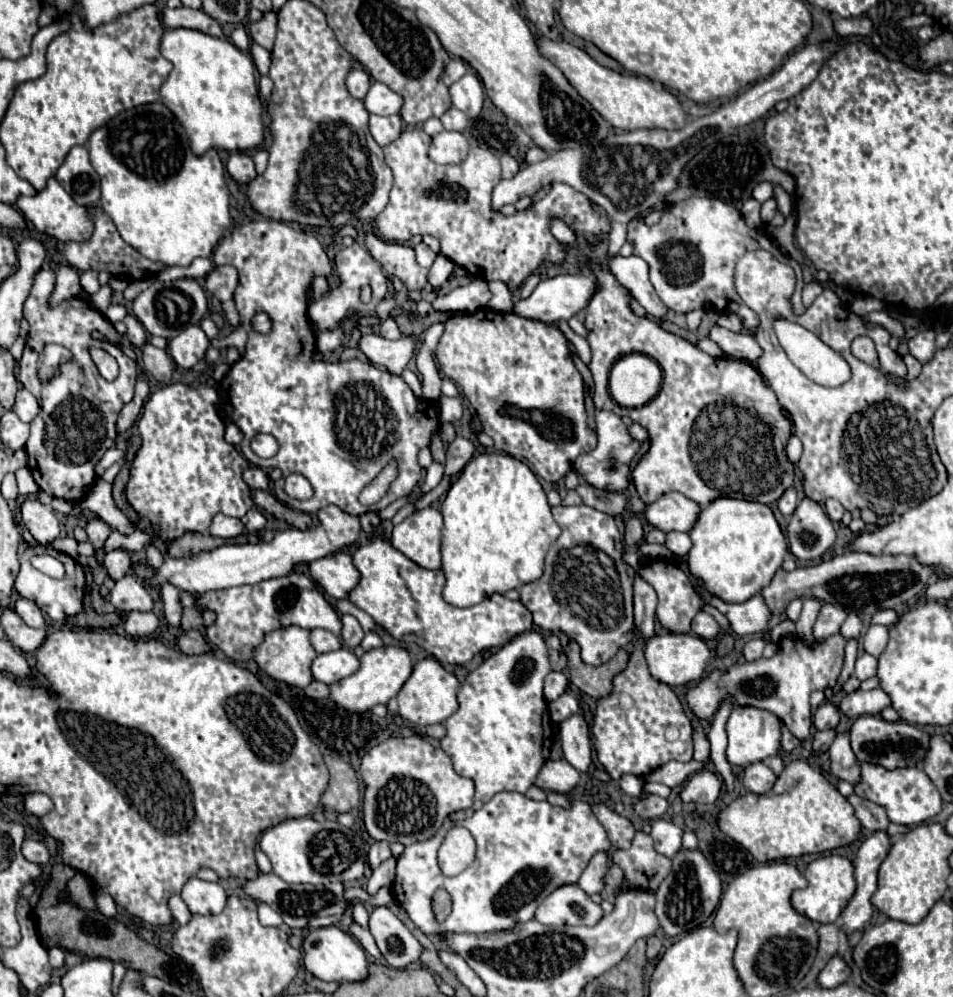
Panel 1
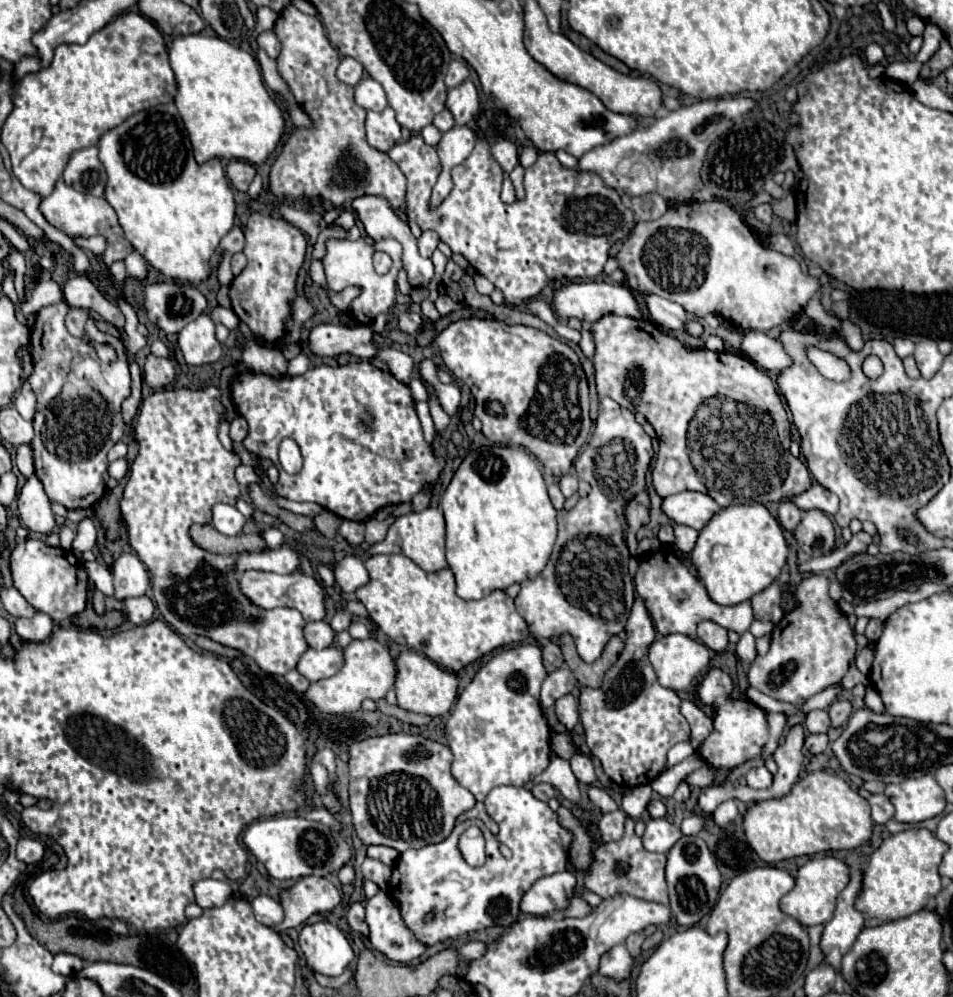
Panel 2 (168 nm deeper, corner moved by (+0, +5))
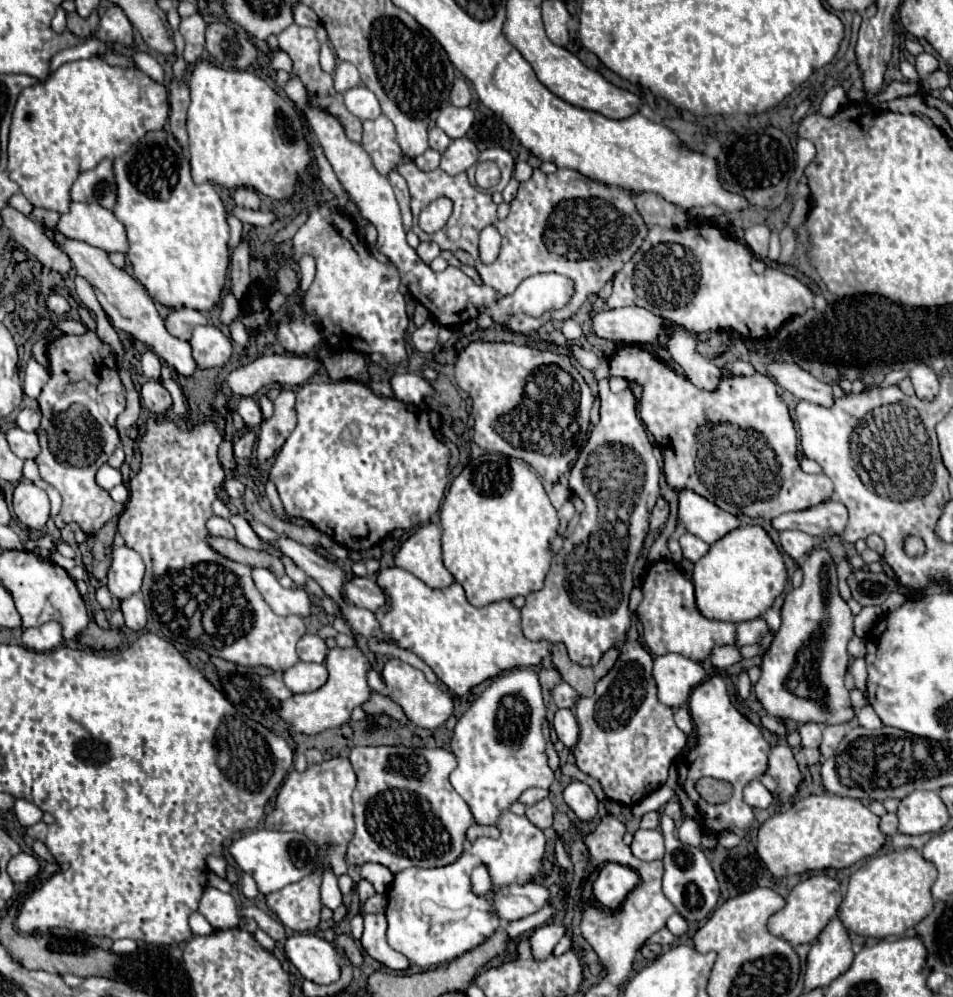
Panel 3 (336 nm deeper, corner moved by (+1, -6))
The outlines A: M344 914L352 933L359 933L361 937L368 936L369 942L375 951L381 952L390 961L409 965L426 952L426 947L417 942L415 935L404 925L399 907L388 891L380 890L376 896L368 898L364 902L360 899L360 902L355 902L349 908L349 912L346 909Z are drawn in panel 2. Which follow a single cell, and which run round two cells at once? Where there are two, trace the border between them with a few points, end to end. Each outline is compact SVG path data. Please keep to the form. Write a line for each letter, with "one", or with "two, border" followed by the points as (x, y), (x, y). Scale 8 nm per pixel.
A: two, border (364, 902), (365, 923), (368, 935)

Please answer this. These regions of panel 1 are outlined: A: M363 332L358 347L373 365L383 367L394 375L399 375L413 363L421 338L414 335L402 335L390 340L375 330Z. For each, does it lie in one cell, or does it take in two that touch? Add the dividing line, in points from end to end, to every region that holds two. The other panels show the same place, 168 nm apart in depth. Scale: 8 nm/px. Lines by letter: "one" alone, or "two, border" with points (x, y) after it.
A: one

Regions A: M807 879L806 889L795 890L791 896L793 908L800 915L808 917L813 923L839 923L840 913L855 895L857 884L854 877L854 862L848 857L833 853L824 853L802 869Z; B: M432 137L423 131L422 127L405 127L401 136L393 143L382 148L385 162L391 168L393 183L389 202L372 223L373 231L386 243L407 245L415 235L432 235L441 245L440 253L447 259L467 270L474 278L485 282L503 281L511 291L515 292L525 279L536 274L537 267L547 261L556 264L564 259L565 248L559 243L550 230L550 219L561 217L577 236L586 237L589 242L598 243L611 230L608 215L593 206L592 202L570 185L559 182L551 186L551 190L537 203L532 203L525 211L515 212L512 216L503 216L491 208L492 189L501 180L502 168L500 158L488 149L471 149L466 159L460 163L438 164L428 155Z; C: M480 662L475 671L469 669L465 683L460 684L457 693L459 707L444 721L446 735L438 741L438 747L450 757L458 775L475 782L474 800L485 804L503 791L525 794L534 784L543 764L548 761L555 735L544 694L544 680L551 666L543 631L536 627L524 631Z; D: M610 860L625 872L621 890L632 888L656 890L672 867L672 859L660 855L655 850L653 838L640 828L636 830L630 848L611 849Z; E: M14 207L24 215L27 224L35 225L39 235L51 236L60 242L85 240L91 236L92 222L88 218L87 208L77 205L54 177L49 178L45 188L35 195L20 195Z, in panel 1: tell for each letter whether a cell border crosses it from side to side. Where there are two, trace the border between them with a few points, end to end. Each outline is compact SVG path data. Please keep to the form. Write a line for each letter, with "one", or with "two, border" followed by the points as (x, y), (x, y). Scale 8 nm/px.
A: one
B: one
C: one
D: one
E: one

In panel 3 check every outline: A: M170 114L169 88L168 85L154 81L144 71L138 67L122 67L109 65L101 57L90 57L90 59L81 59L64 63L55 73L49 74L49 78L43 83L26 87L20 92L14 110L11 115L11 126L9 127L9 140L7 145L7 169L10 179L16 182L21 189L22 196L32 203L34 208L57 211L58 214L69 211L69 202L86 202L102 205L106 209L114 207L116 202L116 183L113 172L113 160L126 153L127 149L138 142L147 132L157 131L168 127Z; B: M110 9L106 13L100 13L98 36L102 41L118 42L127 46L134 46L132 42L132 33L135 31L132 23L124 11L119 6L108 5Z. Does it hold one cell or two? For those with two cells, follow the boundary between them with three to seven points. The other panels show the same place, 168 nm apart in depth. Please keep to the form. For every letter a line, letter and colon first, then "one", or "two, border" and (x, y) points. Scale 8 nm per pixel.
A: two, border (112, 160), (102, 158), (92, 168), (83, 170), (69, 189), (71, 199)
B: one

